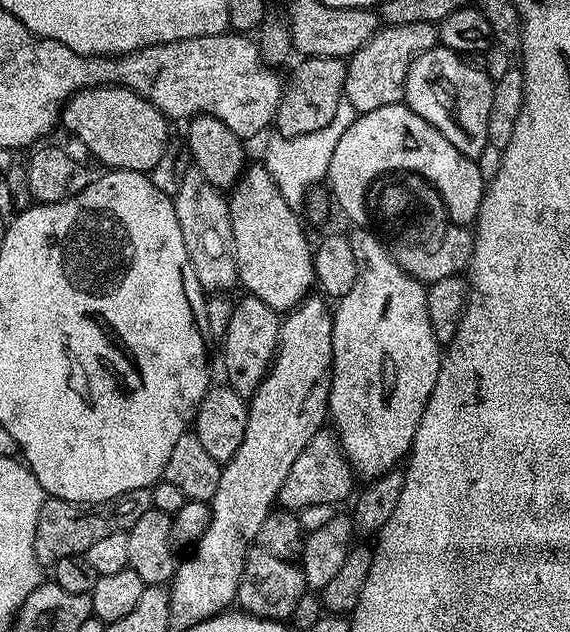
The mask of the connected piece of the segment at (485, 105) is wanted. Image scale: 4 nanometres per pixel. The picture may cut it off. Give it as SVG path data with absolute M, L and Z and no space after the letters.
M435 47L424 51L424 55L420 55L412 63L406 80L404 103L409 109L416 111L416 115L420 115L420 119L424 119L426 124L436 127L436 131L440 131L440 135L444 135L444 139L448 139L452 147L476 159L488 144L488 111L492 111L493 90L494 82L485 68L474 69L464 63L461 55L453 53L450 49Z

